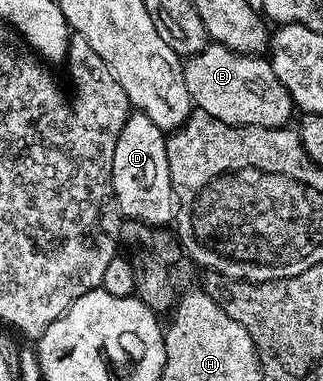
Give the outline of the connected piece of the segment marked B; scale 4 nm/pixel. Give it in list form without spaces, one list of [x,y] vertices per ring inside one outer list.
[[[212,42],[203,52],[188,58],[183,69],[187,91],[194,106],[223,123],[280,129],[286,128],[295,114],[290,92],[275,75],[270,60],[264,56],[233,52]]]

